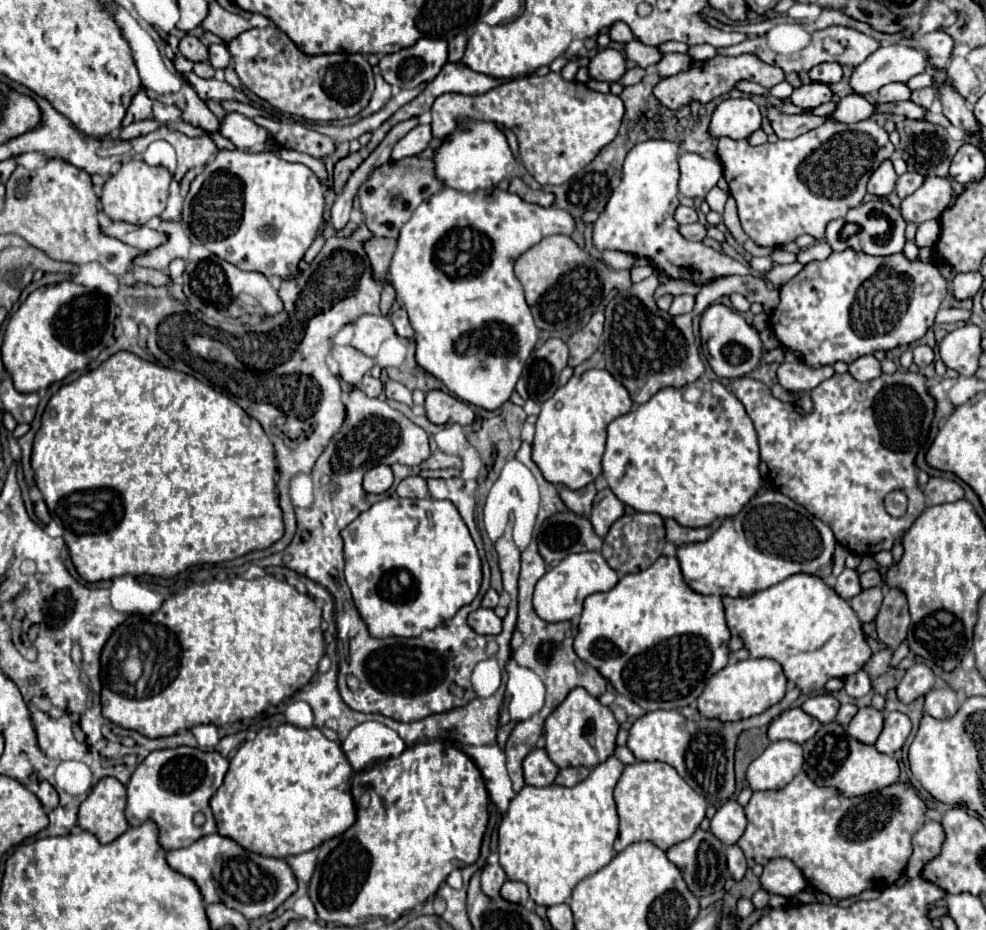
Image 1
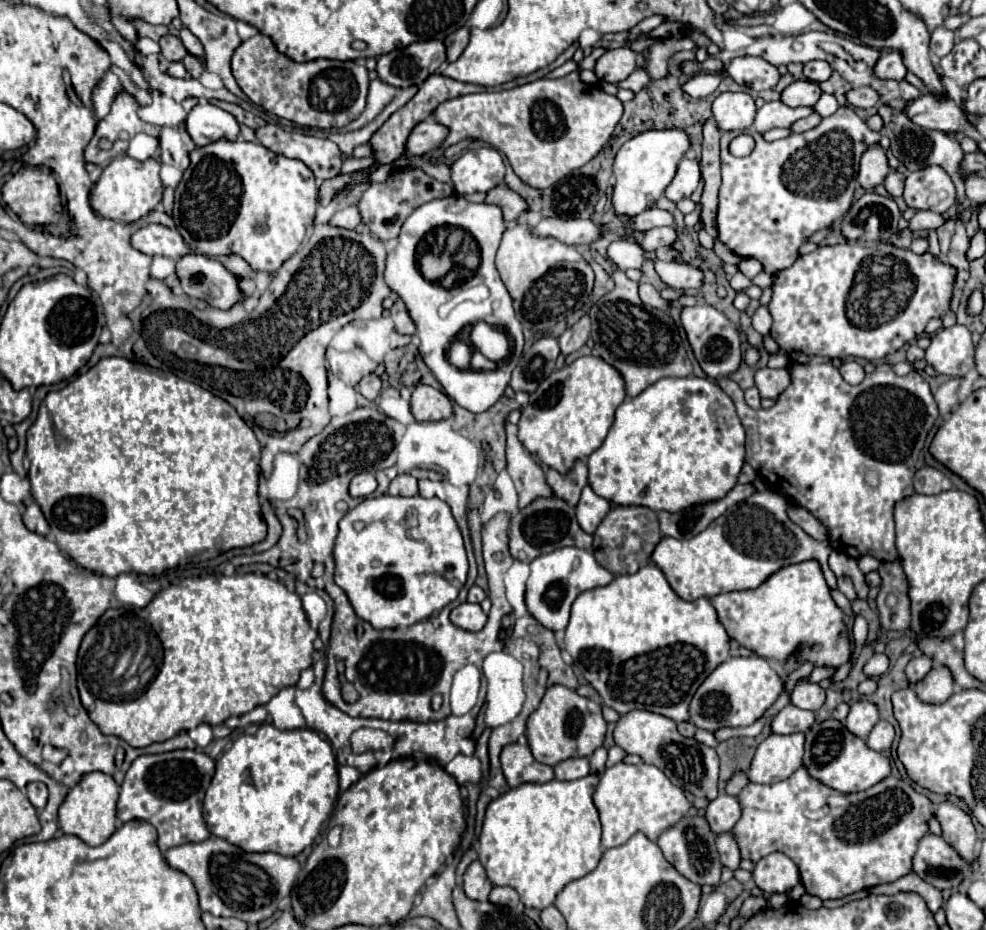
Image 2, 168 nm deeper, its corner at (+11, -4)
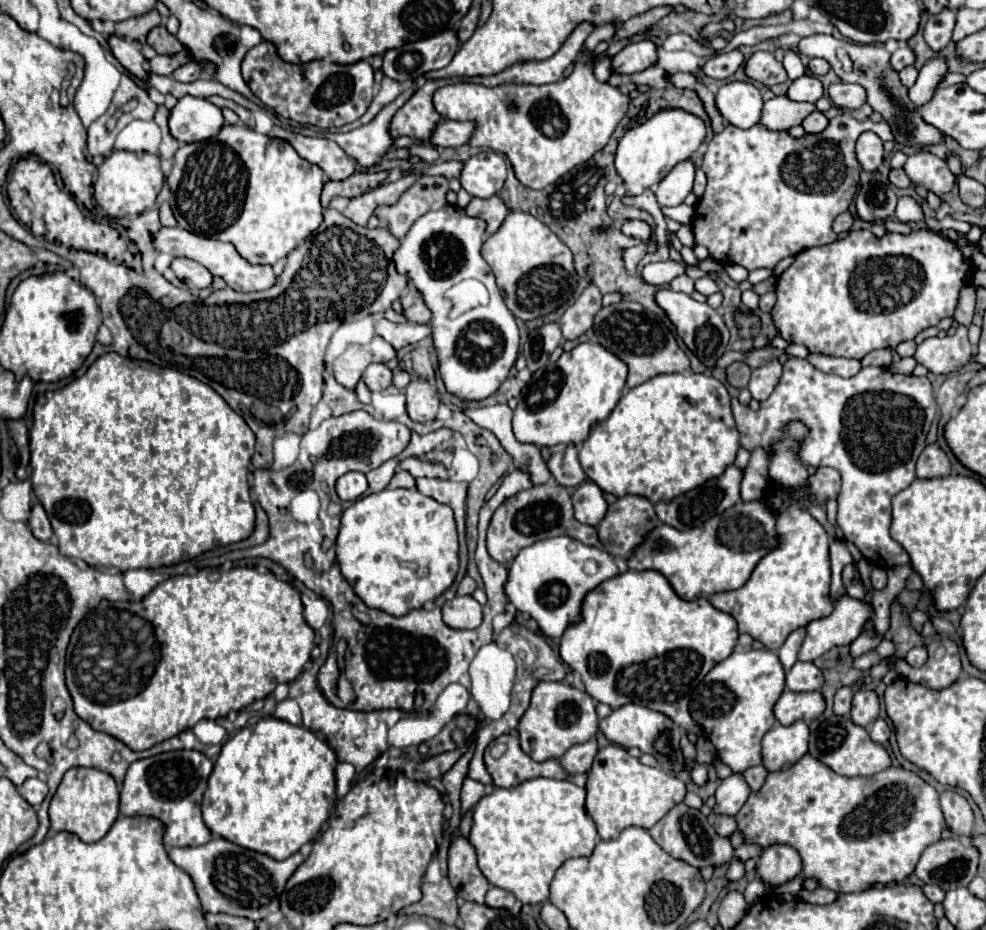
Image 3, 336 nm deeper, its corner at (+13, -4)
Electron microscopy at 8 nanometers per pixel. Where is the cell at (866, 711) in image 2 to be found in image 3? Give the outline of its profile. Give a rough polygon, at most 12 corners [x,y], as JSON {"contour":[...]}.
{"contour":[[858,690],[852,698],[852,722],[868,728],[878,718],[878,696]]}

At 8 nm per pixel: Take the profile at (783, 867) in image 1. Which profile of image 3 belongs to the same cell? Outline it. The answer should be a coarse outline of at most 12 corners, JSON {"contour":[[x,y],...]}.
{"contour":[[768,846],[756,874],[770,886],[786,884],[802,870],[798,852]]}

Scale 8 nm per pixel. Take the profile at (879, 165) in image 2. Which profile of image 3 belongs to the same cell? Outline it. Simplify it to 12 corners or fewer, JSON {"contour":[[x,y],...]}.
{"contour":[[864,132],[856,142],[856,158],[864,172],[884,160],[882,140]]}

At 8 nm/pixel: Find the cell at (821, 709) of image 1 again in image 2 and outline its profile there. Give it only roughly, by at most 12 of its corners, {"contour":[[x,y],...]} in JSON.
{"contour":[[800,678],[792,692],[792,704],[818,710],[824,688]]}

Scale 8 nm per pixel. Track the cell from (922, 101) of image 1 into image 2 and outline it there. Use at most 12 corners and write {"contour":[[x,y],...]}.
{"contour":[[900,80],[900,96],[912,102],[920,90],[906,80]]}

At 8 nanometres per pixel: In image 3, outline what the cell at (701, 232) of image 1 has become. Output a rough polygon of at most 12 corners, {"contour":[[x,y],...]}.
{"contour":[[626,220],[622,232],[626,236],[648,242],[652,228],[642,220]]}

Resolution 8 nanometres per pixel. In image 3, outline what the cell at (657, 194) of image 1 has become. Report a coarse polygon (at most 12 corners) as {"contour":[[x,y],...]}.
{"contour":[[662,110],[618,142],[626,194],[662,182],[704,142],[704,122]]}

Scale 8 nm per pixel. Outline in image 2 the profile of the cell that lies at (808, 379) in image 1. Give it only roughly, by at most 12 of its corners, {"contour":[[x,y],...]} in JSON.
{"contour":[[760,368],[754,382],[760,398],[774,400],[790,384],[786,368]]}

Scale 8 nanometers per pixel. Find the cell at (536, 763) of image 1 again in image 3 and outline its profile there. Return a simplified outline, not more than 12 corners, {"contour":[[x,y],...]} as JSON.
{"contour":[[516,736],[506,744],[500,758],[484,754],[494,786],[512,788],[546,776],[584,786],[588,774],[566,776],[558,760],[534,762]]}

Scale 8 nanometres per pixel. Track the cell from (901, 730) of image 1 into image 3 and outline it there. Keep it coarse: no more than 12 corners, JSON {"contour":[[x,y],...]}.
{"contour":[[882,718],[868,728],[876,744],[886,744],[890,728]]}

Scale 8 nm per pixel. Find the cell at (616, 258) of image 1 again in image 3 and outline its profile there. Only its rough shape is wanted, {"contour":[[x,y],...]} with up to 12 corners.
{"contour":[[638,302],[602,306],[600,346],[628,388],[690,370],[670,328]]}

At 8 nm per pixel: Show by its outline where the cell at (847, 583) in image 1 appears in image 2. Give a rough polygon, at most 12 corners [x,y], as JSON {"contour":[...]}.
{"contour":[[848,576],[838,578],[838,590],[850,602],[856,600],[852,580]]}

